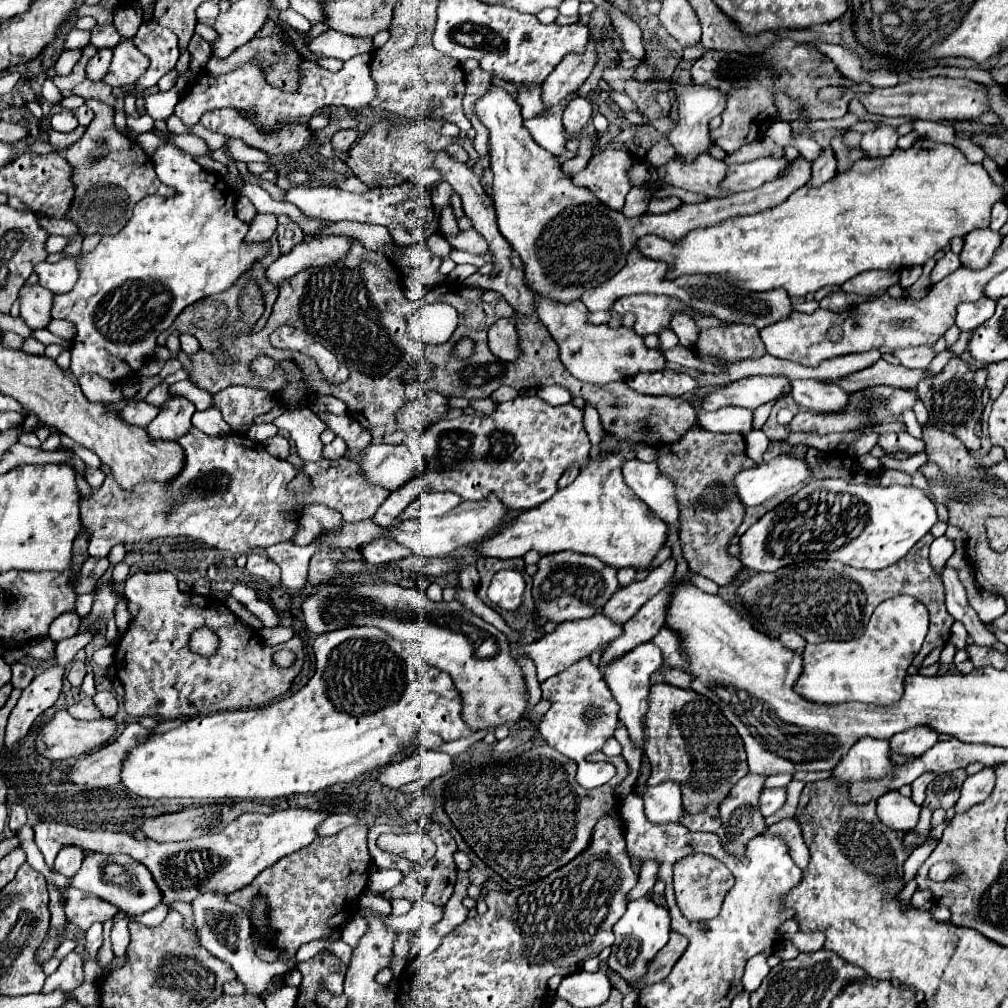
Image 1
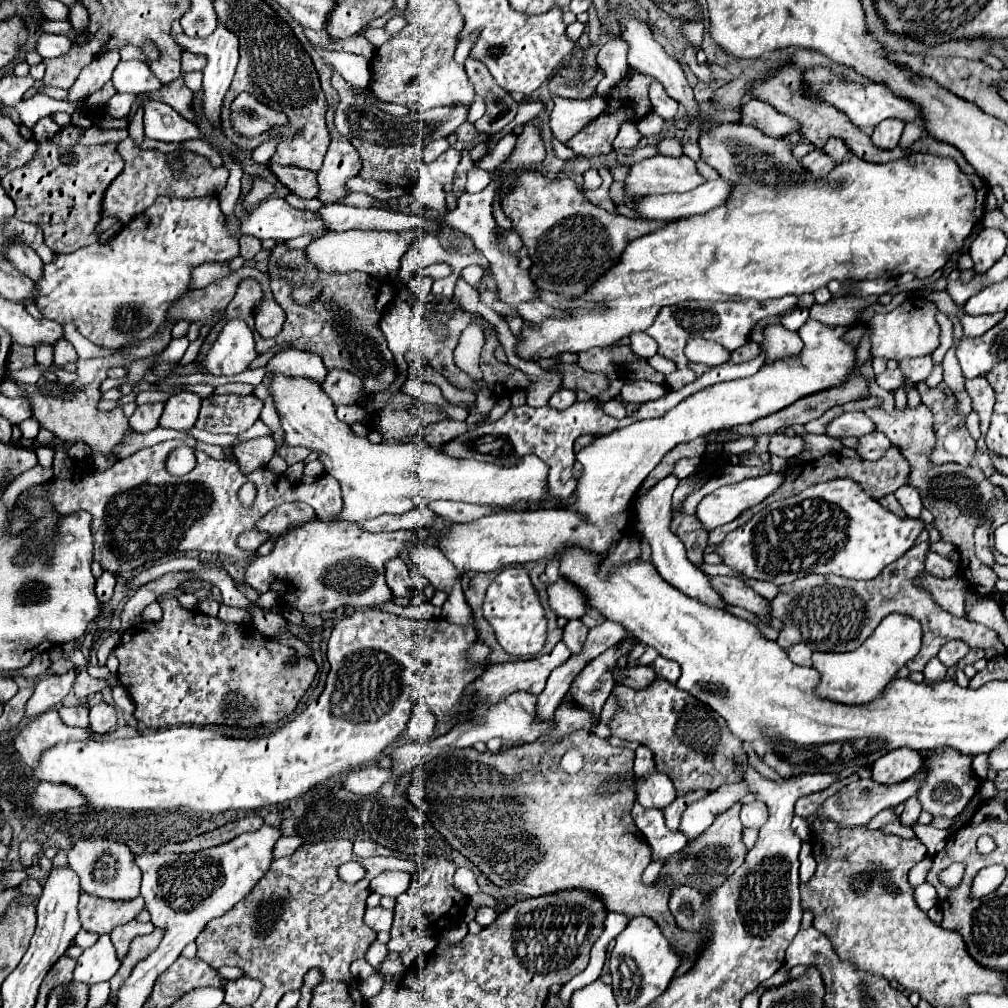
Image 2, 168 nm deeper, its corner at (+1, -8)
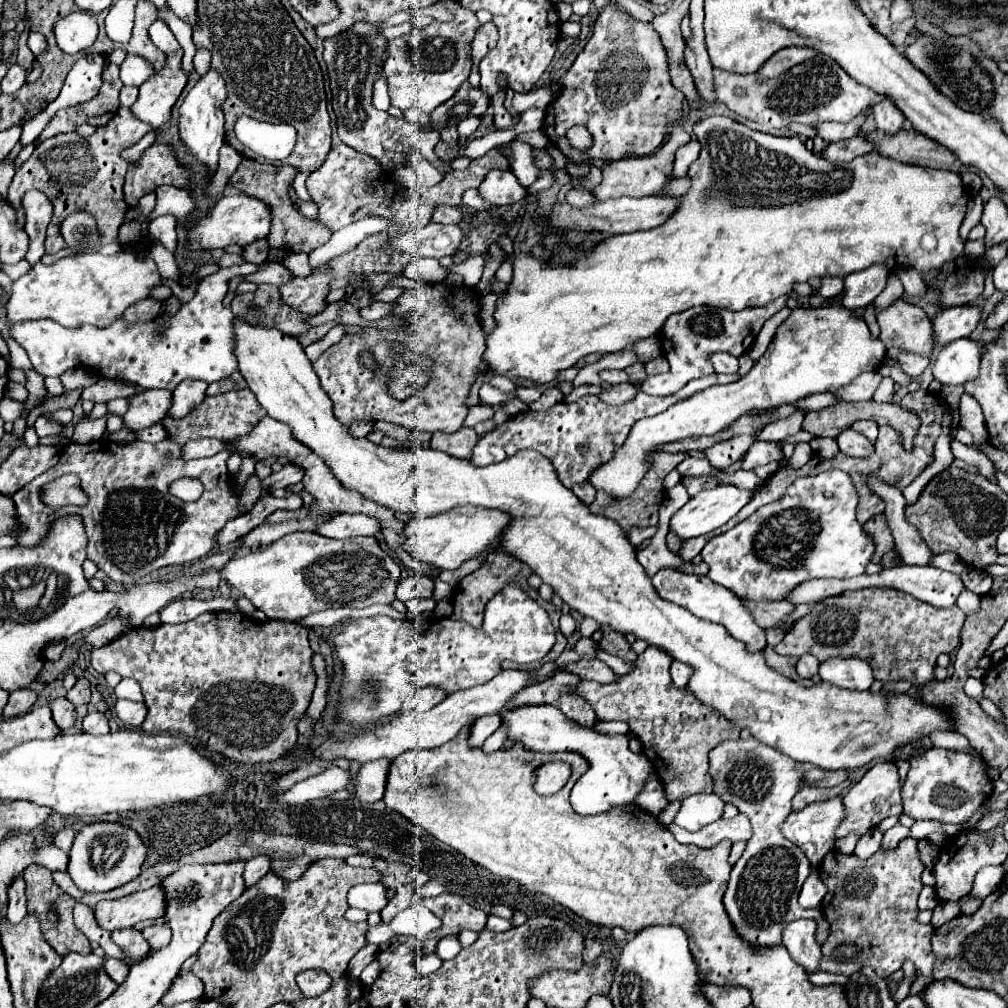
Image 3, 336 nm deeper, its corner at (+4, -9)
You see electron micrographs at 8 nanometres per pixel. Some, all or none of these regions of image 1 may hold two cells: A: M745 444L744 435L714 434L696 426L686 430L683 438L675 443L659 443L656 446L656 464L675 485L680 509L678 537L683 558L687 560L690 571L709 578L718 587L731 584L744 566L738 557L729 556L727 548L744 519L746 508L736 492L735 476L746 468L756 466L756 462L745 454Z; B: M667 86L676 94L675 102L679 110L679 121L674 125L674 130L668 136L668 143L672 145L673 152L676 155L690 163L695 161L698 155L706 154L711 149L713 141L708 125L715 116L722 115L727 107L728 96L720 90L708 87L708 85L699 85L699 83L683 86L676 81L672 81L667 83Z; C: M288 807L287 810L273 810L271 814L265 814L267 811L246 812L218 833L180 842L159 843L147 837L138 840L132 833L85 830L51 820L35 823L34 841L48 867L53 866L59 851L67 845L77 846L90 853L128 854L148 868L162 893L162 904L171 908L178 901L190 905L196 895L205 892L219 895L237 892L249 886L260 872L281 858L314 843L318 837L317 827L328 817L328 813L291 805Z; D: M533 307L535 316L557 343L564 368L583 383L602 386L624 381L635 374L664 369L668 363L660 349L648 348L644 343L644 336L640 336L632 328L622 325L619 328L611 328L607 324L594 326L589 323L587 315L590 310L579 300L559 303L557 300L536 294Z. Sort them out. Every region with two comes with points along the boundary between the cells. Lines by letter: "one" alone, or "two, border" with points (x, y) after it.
A: one
B: one
C: one
D: one

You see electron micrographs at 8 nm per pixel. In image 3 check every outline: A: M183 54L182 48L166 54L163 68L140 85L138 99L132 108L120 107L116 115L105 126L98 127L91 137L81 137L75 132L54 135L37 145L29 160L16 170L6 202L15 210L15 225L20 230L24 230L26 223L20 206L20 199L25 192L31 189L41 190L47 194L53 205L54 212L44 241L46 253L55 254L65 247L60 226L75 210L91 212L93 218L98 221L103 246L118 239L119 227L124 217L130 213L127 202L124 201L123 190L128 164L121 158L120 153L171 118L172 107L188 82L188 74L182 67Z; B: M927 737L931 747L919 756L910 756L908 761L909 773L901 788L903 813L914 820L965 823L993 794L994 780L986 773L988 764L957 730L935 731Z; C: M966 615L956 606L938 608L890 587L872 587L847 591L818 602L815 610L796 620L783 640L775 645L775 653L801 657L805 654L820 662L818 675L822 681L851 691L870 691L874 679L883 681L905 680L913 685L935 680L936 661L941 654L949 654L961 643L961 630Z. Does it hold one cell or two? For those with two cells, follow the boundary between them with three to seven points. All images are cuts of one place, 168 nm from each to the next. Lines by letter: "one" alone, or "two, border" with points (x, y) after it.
A: two, border (132, 108), (133, 113), (138, 118), (145, 120), (154, 128)
B: two, border (931, 745), (967, 752), (974, 751)
C: two, border (820, 662), (834, 656), (857, 656), (871, 667), (874, 678)

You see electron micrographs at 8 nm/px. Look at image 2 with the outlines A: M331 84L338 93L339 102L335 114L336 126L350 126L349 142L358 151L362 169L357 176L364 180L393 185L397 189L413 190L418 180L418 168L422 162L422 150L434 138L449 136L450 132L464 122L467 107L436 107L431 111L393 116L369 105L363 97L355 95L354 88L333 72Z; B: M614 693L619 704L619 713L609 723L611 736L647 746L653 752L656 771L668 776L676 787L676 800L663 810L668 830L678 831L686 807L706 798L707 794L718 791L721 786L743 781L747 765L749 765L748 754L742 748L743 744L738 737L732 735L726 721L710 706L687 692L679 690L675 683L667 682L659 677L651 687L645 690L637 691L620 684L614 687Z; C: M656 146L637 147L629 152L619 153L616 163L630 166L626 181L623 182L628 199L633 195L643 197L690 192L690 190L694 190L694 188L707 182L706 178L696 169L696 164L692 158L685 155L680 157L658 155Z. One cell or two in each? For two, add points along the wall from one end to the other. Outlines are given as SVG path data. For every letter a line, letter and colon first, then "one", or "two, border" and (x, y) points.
A: one
B: two, border (708, 793), (702, 788), (696, 788), (677, 797)
C: two, border (657, 155), (644, 157), (630, 166)

